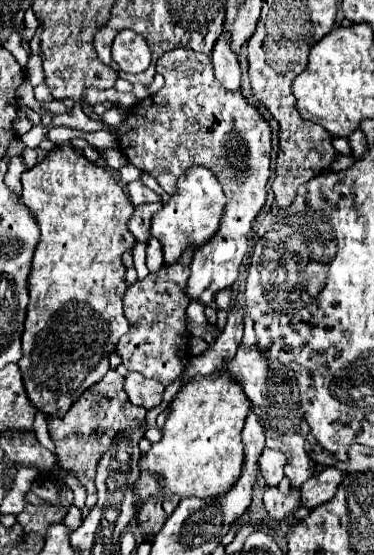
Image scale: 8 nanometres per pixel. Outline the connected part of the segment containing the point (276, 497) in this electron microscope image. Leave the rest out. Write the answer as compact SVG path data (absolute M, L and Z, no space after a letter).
M265 487L265 493L263 493L263 503L265 503L265 509L267 513L277 519L277 521L285 521L287 519L287 513L289 511L295 511L299 507L299 491L293 491L289 495L283 495L279 491L279 487Z

